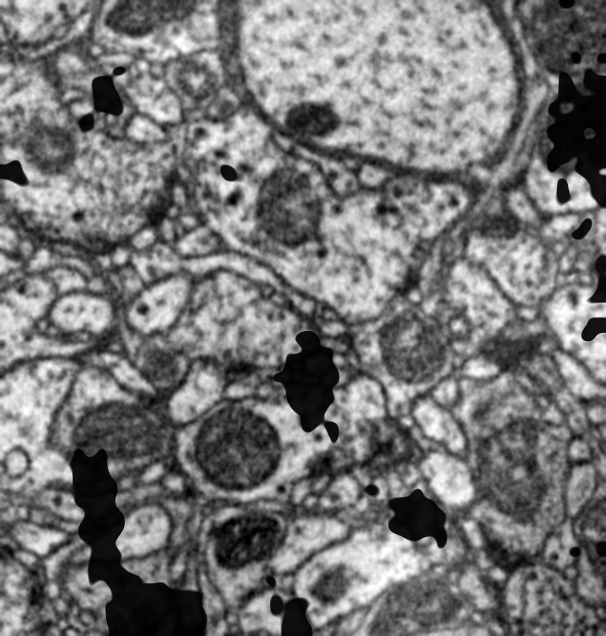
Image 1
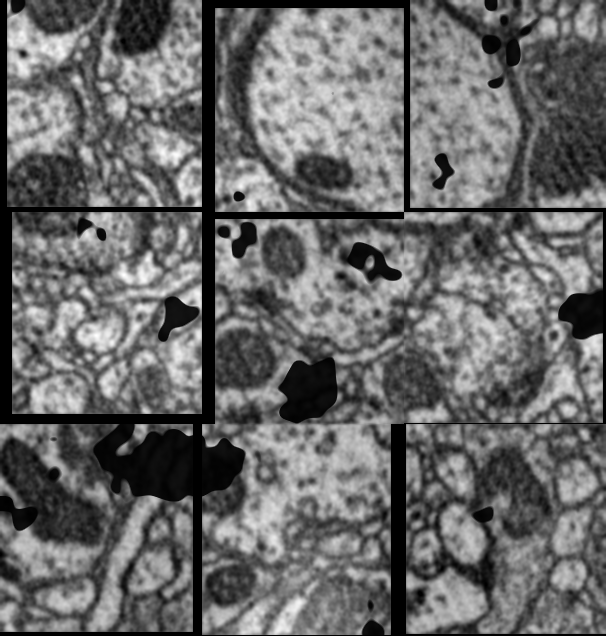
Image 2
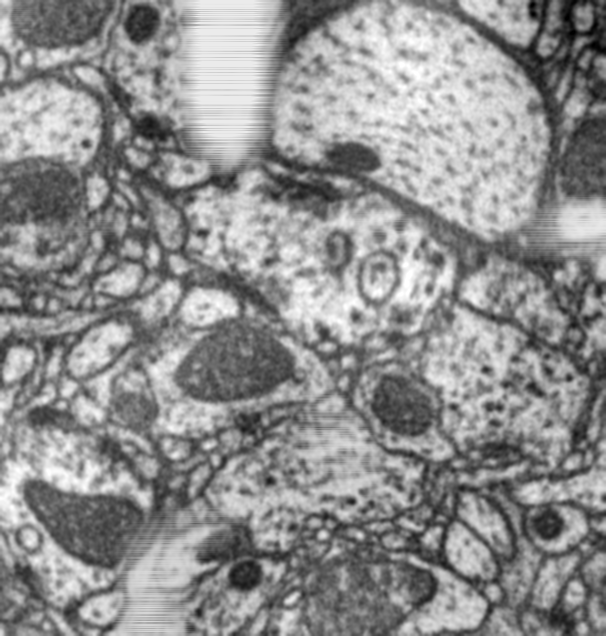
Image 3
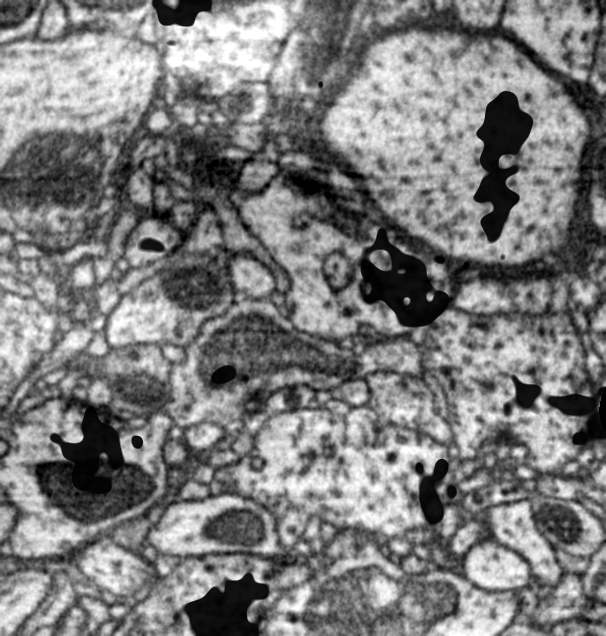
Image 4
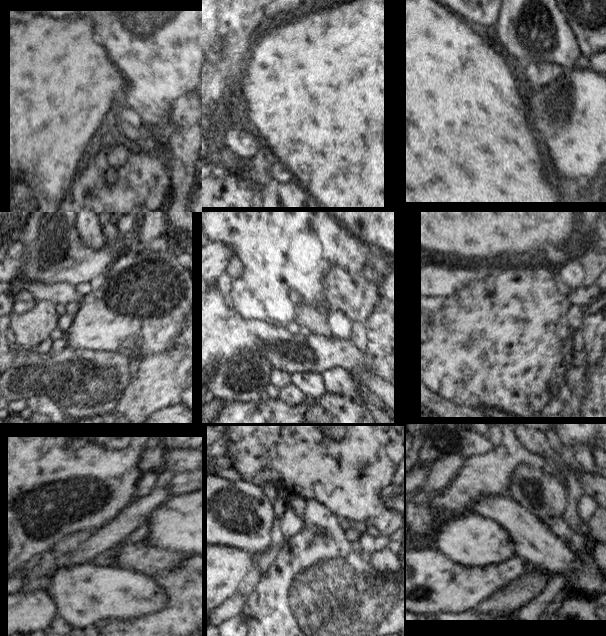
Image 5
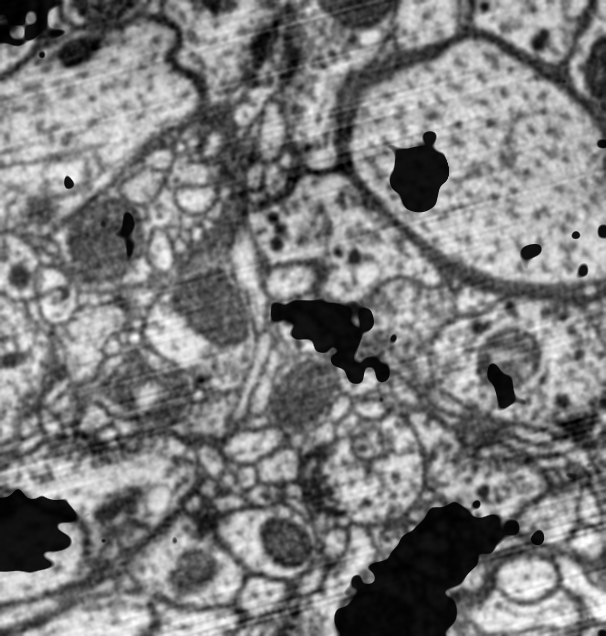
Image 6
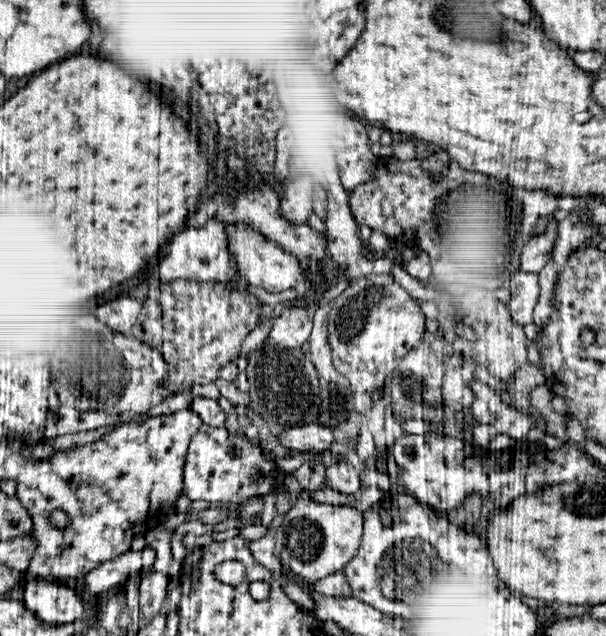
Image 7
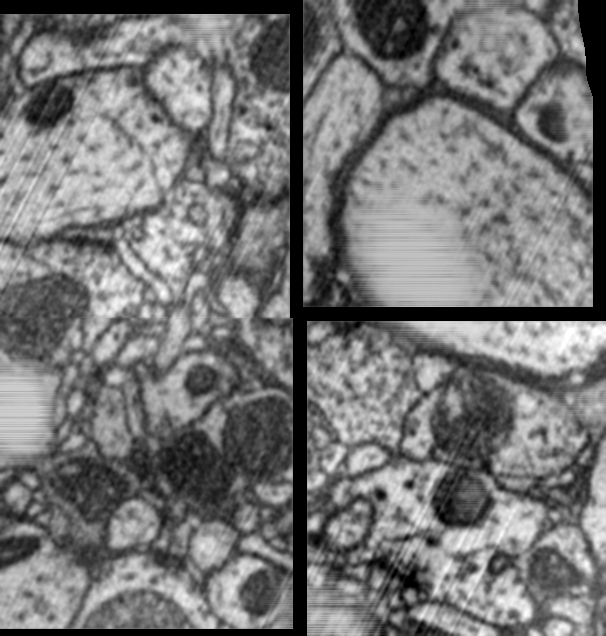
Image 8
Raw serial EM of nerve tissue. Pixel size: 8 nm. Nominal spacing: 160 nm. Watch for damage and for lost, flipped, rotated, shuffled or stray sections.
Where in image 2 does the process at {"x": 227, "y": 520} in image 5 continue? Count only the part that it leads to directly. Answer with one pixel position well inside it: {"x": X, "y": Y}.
{"x": 155, "y": 568}

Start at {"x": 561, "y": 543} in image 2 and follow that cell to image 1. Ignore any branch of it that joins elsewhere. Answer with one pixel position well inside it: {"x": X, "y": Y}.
{"x": 580, "y": 484}

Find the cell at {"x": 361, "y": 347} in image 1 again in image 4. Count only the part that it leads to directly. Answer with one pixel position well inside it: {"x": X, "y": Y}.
{"x": 400, "y": 399}

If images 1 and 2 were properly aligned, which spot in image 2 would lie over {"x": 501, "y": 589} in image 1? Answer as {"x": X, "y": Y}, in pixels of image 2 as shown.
{"x": 495, "y": 624}

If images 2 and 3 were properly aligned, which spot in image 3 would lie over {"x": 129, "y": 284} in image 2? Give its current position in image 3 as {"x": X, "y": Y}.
{"x": 103, "y": 304}

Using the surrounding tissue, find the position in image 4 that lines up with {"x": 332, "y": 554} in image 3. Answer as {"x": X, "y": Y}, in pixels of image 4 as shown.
{"x": 333, "y": 567}

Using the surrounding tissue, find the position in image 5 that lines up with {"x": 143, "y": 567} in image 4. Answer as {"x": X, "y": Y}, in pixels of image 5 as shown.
{"x": 102, "y": 581}

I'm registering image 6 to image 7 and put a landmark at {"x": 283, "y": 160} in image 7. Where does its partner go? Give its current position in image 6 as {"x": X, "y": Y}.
{"x": 296, "y": 158}

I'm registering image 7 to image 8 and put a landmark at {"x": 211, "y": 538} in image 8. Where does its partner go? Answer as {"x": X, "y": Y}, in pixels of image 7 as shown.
{"x": 331, "y": 481}

